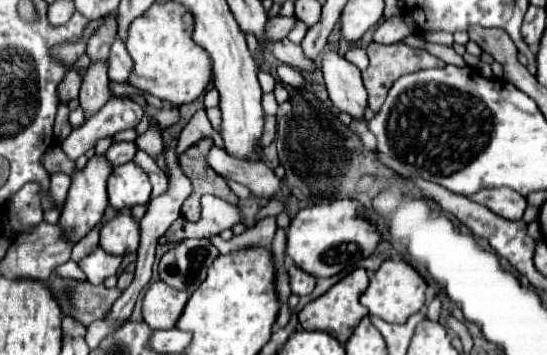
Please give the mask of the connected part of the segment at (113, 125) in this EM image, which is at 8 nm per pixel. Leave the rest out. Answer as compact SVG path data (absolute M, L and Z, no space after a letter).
M111 96L109 102L93 118L89 118L81 128L73 130L63 140L61 148L71 160L77 160L81 154L93 148L99 138L117 134L125 128L135 128L139 120L141 106L135 100L125 96Z

